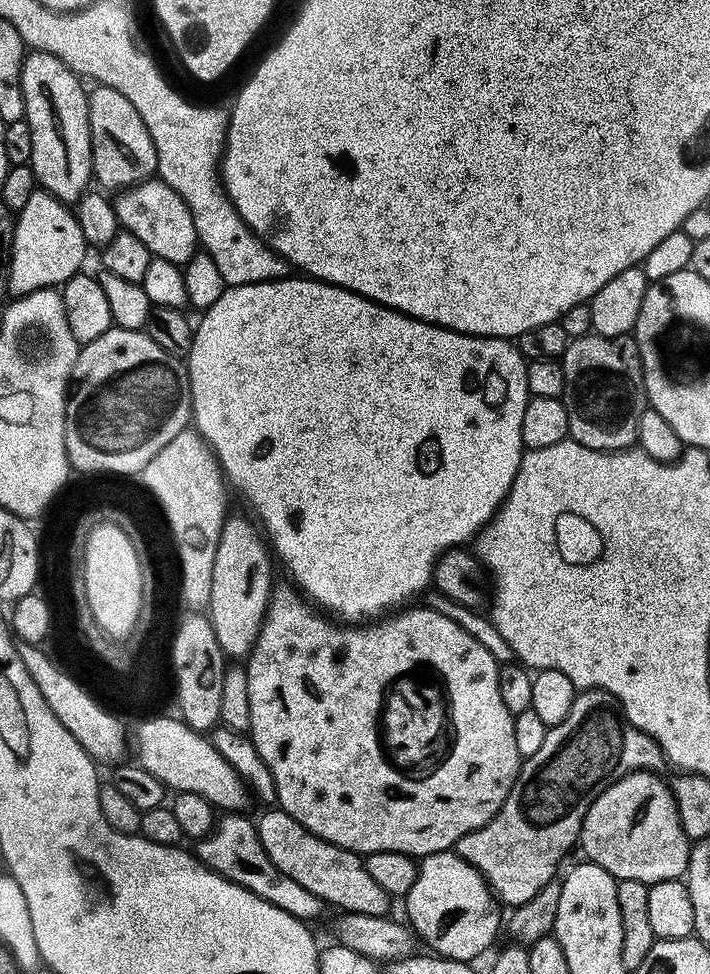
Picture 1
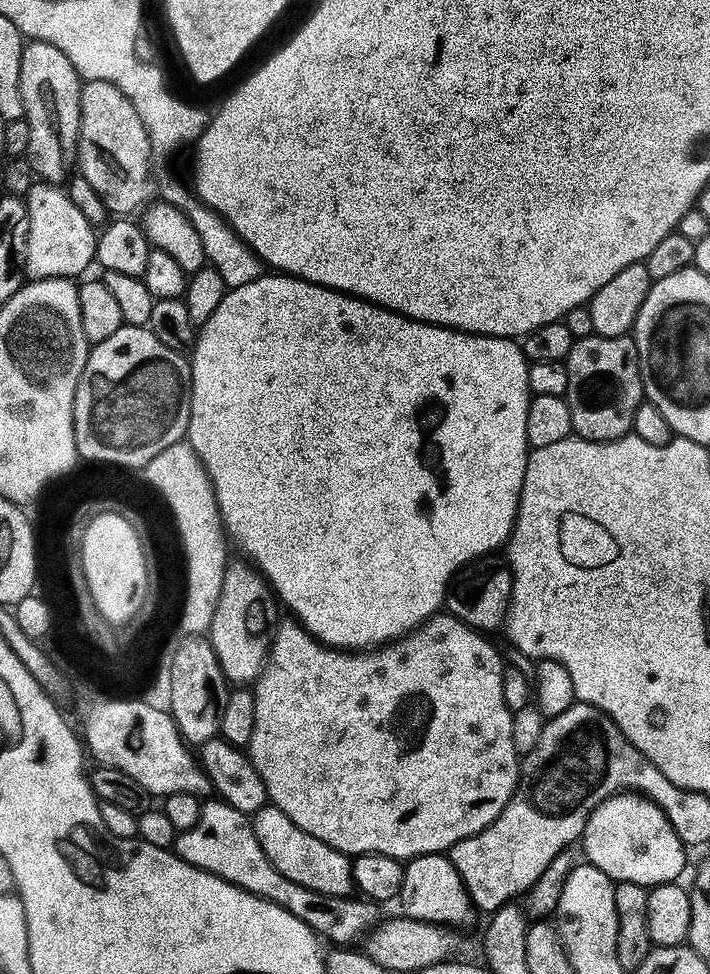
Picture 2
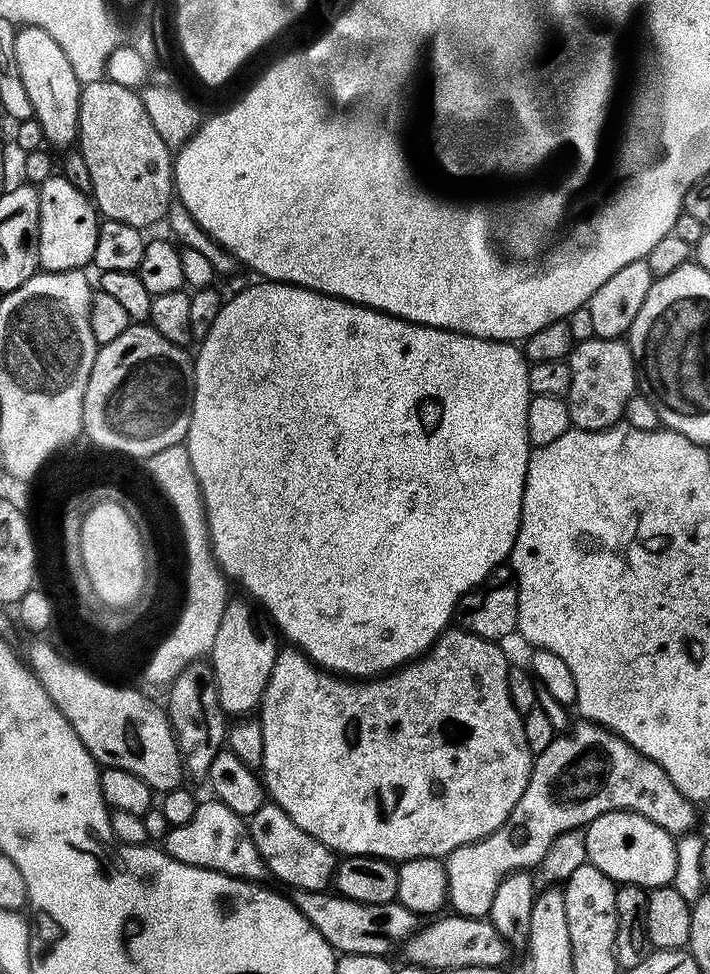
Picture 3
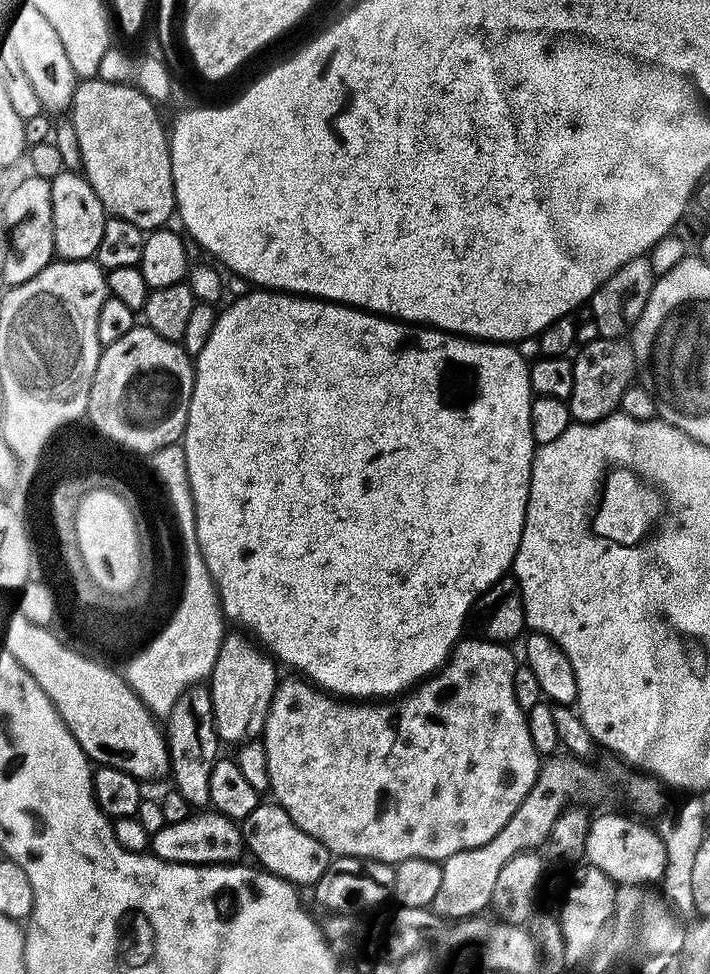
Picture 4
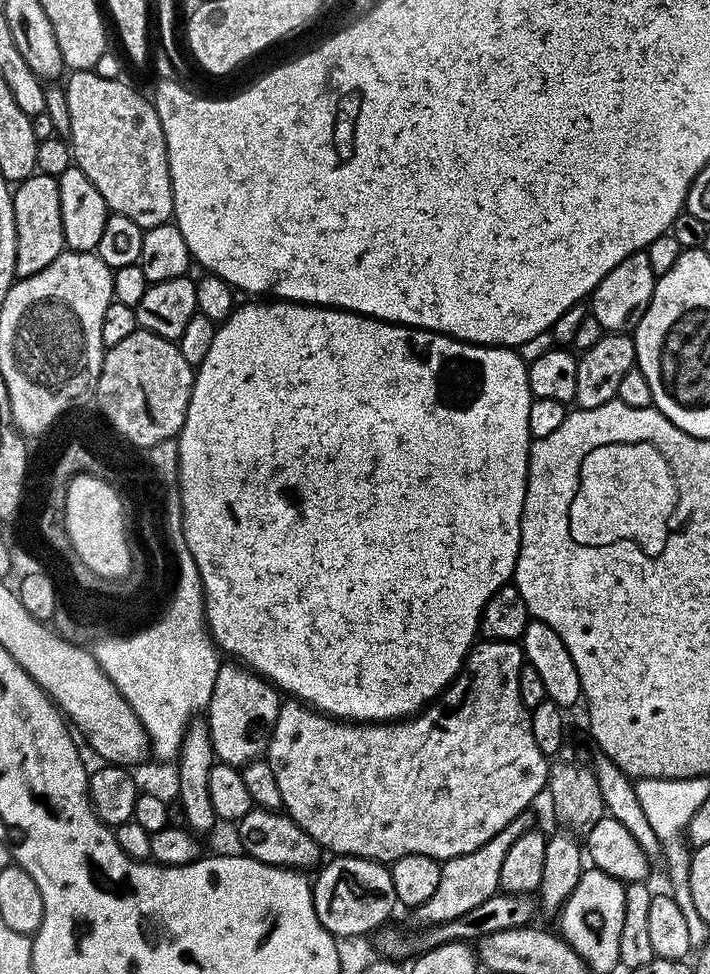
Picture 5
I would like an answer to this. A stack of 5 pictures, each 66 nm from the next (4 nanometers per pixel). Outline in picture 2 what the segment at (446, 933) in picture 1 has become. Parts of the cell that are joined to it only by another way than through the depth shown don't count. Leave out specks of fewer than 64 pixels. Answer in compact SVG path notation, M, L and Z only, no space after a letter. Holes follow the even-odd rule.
M435 852L425 856L413 856L404 864L404 877L398 897L398 904L404 907L403 915L410 920L421 920L431 924L457 926L472 920L474 905L464 888L458 870L447 855Z

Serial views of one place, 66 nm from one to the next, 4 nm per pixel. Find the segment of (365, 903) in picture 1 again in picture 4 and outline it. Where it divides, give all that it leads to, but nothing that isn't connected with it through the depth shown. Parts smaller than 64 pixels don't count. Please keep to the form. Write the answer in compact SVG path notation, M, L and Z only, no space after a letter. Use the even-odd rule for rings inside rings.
M261 802L251 814L242 821L244 833L244 846L247 855L253 856L255 863L266 872L273 872L275 876L281 876L283 880L290 881L297 886L315 886L326 874L329 864L334 856L329 852L318 838L310 838L306 830L302 830L275 802Z

